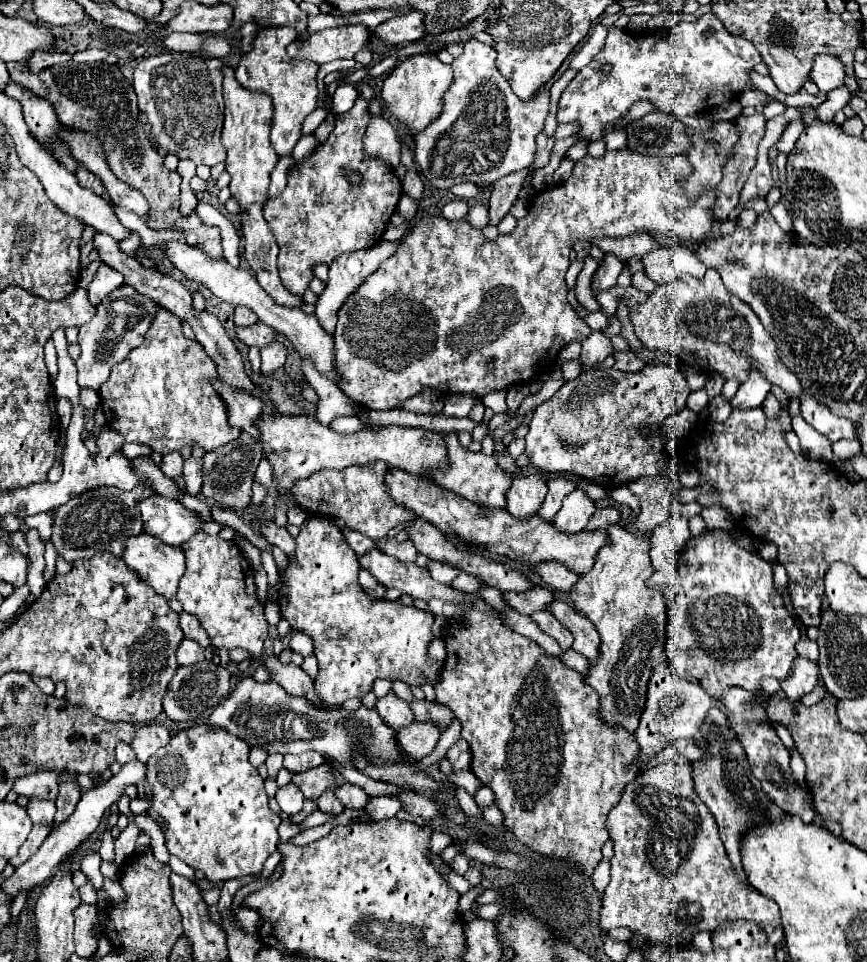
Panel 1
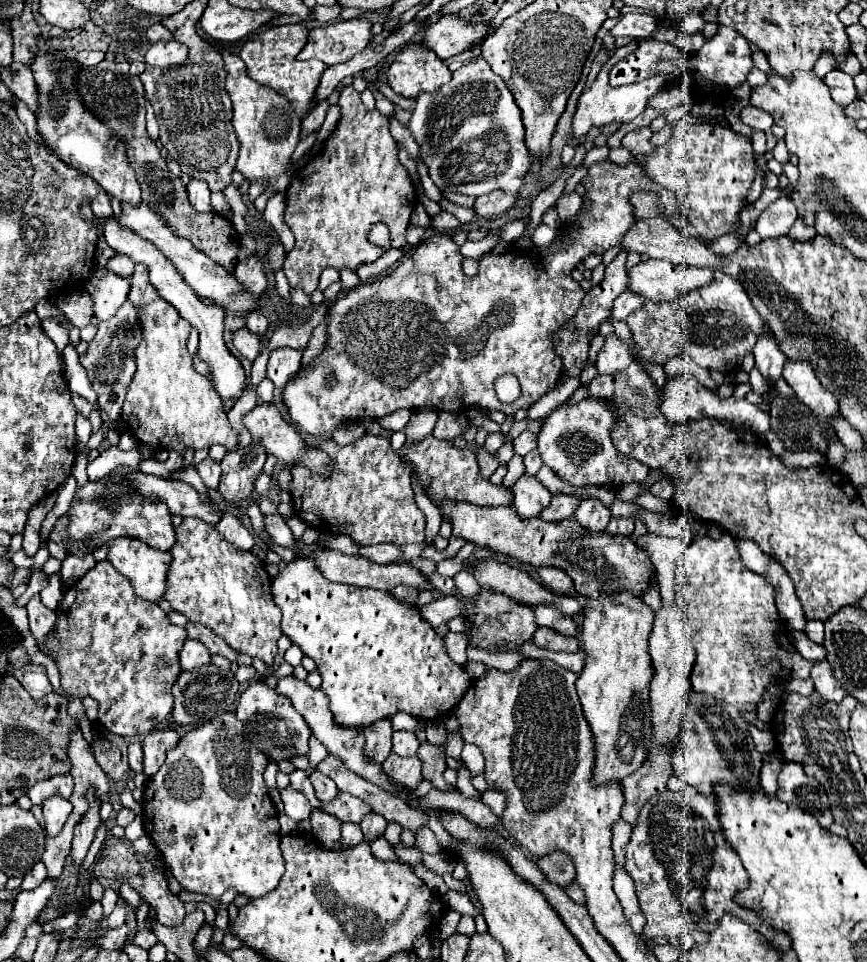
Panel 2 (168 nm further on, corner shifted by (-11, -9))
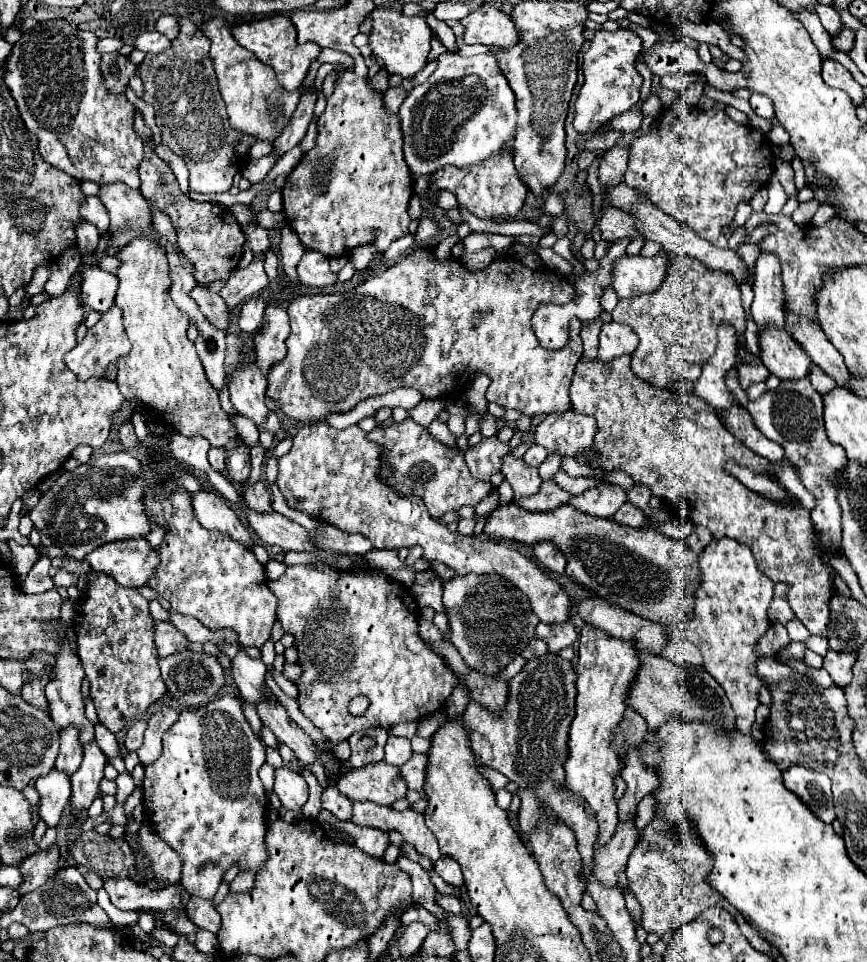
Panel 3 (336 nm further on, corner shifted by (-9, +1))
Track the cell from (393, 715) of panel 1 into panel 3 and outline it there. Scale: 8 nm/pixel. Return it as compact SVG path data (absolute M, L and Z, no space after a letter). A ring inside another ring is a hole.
M389 736L387 746L385 746L385 762L391 766L403 766L409 758L411 758L413 750L411 750L411 742L407 738L397 738L397 736Z

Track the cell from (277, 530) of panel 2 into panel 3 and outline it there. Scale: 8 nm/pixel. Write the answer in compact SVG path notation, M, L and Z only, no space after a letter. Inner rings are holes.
M263 482L249 484L243 492L243 498L249 508L259 510L259 512L271 512L271 496L269 496L269 490L265 488Z

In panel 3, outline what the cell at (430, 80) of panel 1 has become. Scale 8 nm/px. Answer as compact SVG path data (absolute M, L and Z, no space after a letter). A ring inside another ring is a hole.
M395 6L375 8L369 18L373 20L373 28L369 32L369 48L373 54L385 64L391 74L399 74L403 78L411 78L427 64L427 54L431 50L431 28L421 16L405 16Z

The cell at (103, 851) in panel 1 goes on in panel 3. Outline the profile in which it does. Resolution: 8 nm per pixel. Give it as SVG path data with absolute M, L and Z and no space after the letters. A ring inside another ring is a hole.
M138 911L139 915L139 927L146 932L147 934L150 934L155 928L155 920L151 912L146 911Z

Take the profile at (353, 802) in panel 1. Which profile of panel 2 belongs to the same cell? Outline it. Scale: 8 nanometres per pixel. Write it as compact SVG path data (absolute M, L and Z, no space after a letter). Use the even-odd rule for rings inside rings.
M369 812L369 814L363 816L363 820L361 820L359 826L361 826L363 834L365 834L365 840L371 842L375 836L383 834L383 830L387 826L387 820L381 814L377 814L377 812Z

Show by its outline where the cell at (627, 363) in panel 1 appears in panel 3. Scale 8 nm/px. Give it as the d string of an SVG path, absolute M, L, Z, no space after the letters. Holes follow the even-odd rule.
M581 356L581 360L577 362L577 366L575 366L575 376L573 376L573 382L571 382L571 404L573 404L571 410L577 412L577 414L589 414L589 416L593 416L593 418L597 420L597 434L595 434L593 448L591 448L591 450L585 450L585 452L577 452L577 454L575 454L575 460L577 460L579 464L589 464L589 466L603 468L603 470L623 470L623 472L627 472L635 482L649 486L653 496L657 496L657 498L664 501L666 505L668 504L670 508L667 509L671 514L677 515L679 509L680 514L688 517L693 524L699 524L699 526L709 528L715 540L719 540L719 538L733 538L733 540L737 540L739 544L747 544L747 546L753 550L753 556L755 556L755 560L757 560L757 564L759 564L759 570L761 570L765 576L769 576L773 582L785 582L785 584L789 584L787 600L789 600L789 604L791 604L795 616L807 626L807 630L809 630L811 634L825 636L825 638L827 638L829 598L833 596L833 578L835 578L835 572L831 572L831 568L827 568L827 566L823 564L821 556L817 554L817 540L815 540L815 532L813 532L813 524L811 524L811 514L809 514L805 508L801 508L801 504L789 504L789 506L775 504L773 500L767 500L767 498L763 498L763 496L751 492L749 488L745 488L743 484L739 484L739 480L735 480L733 476L727 476L727 474L723 472L723 460L747 462L747 464L751 464L751 468L759 468L759 472L771 472L771 474L775 474L775 472L779 470L779 466L773 466L773 464L767 462L763 456L751 452L741 440L737 440L737 438L723 426L723 422L717 418L717 414L713 412L713 408L711 408L705 400L699 400L699 396L695 396L695 394L683 394L683 392L679 394L679 392L675 392L675 390L655 388L655 386L651 386L651 384L639 380L639 378L631 372L629 362L631 362L629 356L619 356L619 358L611 360L611 362L603 362L603 360L597 360L597 358L595 358L595 360L589 360L589 358Z

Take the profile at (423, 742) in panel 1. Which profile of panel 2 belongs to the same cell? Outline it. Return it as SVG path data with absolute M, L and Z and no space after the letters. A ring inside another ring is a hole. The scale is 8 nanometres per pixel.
M391 750L391 754L383 762L383 768L389 778L411 790L415 790L423 778L423 762L419 760L419 756L399 756Z

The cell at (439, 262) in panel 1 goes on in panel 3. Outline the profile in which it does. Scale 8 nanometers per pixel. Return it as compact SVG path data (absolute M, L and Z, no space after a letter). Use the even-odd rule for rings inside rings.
M415 250L411 256L403 258L399 264L387 268L383 274L377 274L373 278L369 278L367 282L363 282L361 286L345 292L345 294L331 294L331 296L299 296L295 298L287 312L291 318L291 334L287 338L287 356L285 360L277 362L269 374L269 386L267 386L267 398L271 398L279 410L295 420L301 422L317 422L321 420L327 412L349 412L357 406L357 402L369 398L369 396L377 396L377 394L387 394L395 388L401 386L409 386L415 388L419 392L425 394L425 398L439 398L439 396L449 396L449 392L455 392L459 388L465 386L465 376L473 376L475 372L483 372L491 378L491 386L487 390L487 400L495 402L503 408L515 408L525 416L537 416L537 414L555 414L555 412L567 412L571 408L571 400L569 400L569 384L571 384L571 376L575 370L575 364L579 360L579 356L563 356L563 350L545 350L539 346L539 340L533 336L531 330L531 316L537 310L537 306L541 302L553 302L553 304L567 304L575 298L575 288L573 284L569 284L567 280L563 280L560 275L554 272L545 272L542 269L531 270L527 268L523 262L513 260L513 258L503 258L503 260L495 260L489 268L481 270L481 272L469 272L459 260L445 260L445 262L437 262L433 258L431 250Z

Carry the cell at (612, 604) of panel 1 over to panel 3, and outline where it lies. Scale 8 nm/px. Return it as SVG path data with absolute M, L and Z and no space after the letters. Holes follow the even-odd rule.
M583 628L579 636L579 664L577 664L577 706L575 718L569 728L567 740L567 760L565 768L565 788L579 794L595 812L599 822L599 836L595 850L611 840L617 826L617 802L613 798L615 786L613 776L623 770L623 760L609 748L611 730L621 722L625 712L627 688L631 686L637 672L635 646L627 640L615 640L599 628Z

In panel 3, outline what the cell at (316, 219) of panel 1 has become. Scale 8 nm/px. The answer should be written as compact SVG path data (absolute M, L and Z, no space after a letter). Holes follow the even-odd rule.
M345 70L335 78L335 90L327 96L327 108L317 120L317 142L303 154L297 168L287 176L283 186L285 222L297 232L307 250L317 250L325 256L345 256L363 244L375 244L385 252L391 242L409 234L407 206L413 196L411 172L403 160L403 136L397 114L391 114L383 104L383 92L375 90L367 78Z

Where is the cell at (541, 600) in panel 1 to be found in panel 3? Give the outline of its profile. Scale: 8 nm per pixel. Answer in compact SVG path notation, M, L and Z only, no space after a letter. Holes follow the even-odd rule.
M465 574L447 580L443 584L443 606L449 618L449 642L471 668L491 678L525 650L535 638L535 626L539 624L529 598L497 574Z

